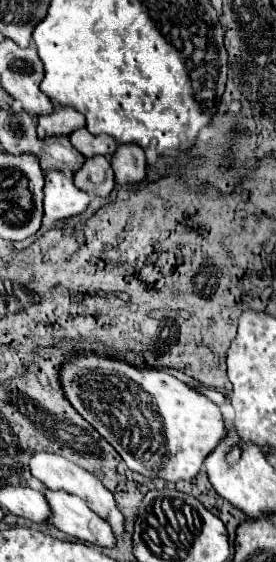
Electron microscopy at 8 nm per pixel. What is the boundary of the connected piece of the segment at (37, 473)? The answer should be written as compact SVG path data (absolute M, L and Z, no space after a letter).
M36 453L30 459L30 471L32 471L32 475L38 481L42 481L44 485L48 485L48 489L62 489L64 493L72 493L72 495L82 497L88 503L88 507L94 513L98 513L98 517L104 517L112 525L112 531L114 531L116 537L122 537L124 535L124 531L126 531L126 527L124 527L124 515L118 509L114 495L92 473L88 473L82 467L72 465L68 459L64 459L60 455L52 455L52 453Z

